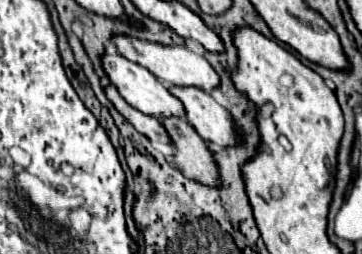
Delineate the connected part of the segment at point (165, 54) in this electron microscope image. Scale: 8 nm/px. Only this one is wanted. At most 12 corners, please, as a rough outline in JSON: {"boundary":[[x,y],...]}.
{"boundary":[[113,37],[123,57],[169,87],[213,91],[221,77],[203,55]]}

